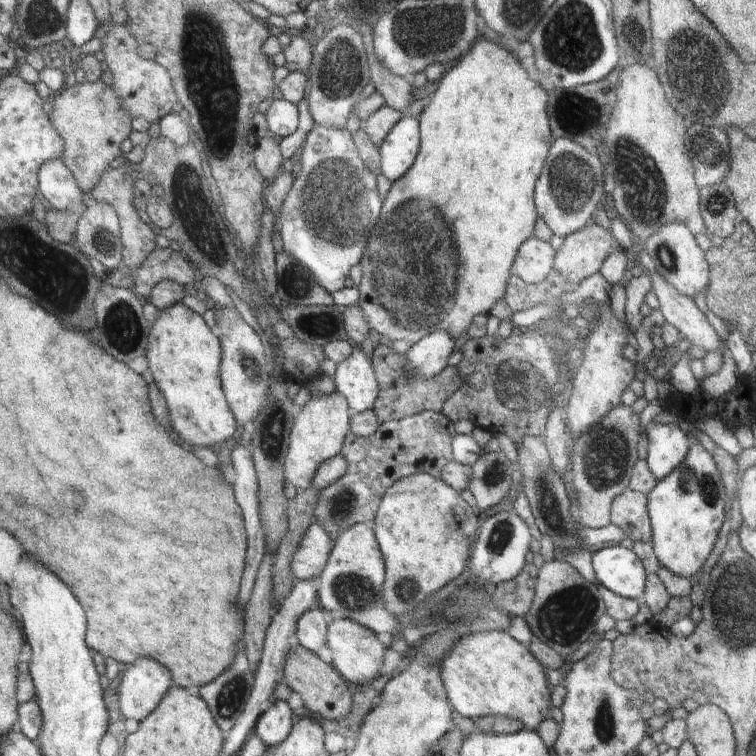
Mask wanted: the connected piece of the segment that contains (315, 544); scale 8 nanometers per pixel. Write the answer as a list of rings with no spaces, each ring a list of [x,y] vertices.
[[[316,520],[309,523],[297,544],[291,569],[298,580],[312,579],[324,572],[333,550],[333,540],[325,528]]]

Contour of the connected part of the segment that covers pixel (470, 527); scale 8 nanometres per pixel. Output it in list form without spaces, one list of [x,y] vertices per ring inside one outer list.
[[[416,472],[394,483],[381,498],[377,516],[372,522],[381,553],[386,556],[383,594],[385,607],[398,618],[437,593],[448,582],[454,582],[454,578],[462,578],[462,574],[470,570],[470,557],[473,556],[474,542],[478,540],[483,521],[480,509],[470,506],[462,492],[454,490],[442,478],[426,472]]]

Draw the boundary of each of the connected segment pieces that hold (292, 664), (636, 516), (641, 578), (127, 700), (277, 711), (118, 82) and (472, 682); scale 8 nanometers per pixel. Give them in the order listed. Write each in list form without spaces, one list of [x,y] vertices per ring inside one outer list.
[[[300,644],[296,648],[292,648],[285,665],[284,683],[290,690],[298,692],[303,700],[304,706],[320,718],[326,719],[327,721],[337,721],[339,718],[345,717],[345,714],[349,713],[350,707],[352,706],[352,698],[350,698],[348,686],[340,678],[340,674],[336,672],[336,668],[332,668],[332,665],[328,666],[318,656],[312,656],[312,658],[294,658],[294,649],[304,648]]]
[[[625,490],[612,504],[612,525],[622,529],[634,541],[653,540],[652,519],[649,517],[648,496]]]
[[[617,545],[592,552],[592,566],[601,586],[624,598],[642,601],[648,574],[632,549]]]
[[[150,658],[126,666],[125,671],[120,682],[120,708],[127,718],[141,723],[161,705],[174,687],[173,671]]]
[[[276,700],[266,712],[263,712],[253,730],[267,746],[279,745],[289,736],[292,728],[292,710],[285,700]]]
[[[113,24],[103,37],[102,51],[106,54],[106,62],[114,78],[113,87],[123,100],[123,105],[135,119],[146,118],[152,124],[161,123],[170,112],[174,112],[179,96],[170,71],[158,61],[145,59],[139,51],[140,42],[135,37],[128,24]]]
[[[489,630],[464,636],[444,658],[441,674],[445,691],[456,715],[466,718],[514,717],[534,729],[550,714],[550,688],[540,662],[508,636],[507,631]]]

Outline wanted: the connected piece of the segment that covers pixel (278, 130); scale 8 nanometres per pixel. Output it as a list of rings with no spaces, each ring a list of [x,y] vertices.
[[[280,97],[266,106],[267,129],[269,134],[280,140],[292,134],[298,126],[298,110],[295,104]]]

